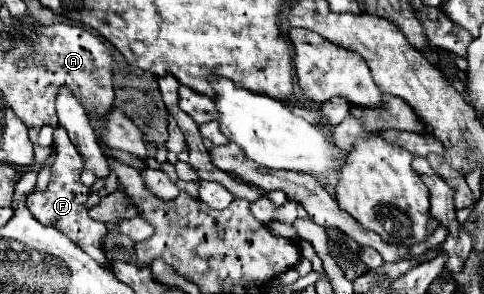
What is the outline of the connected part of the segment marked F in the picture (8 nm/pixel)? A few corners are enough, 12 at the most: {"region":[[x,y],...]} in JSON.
{"region":[[54,130],[48,191],[28,199],[32,215],[56,227],[110,271],[106,225],[92,221],[80,183],[82,157]]}

